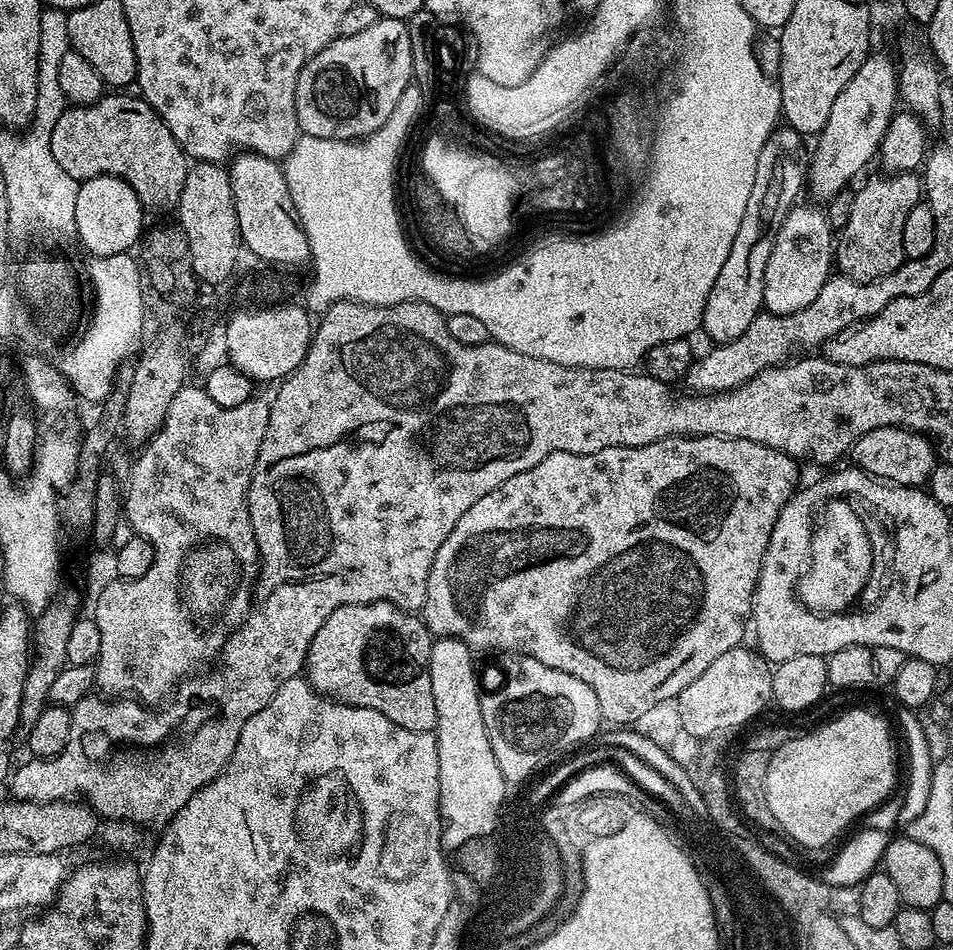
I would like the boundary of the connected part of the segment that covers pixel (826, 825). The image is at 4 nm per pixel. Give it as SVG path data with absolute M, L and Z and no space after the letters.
M856 708L822 725L817 732L785 739L780 756L775 756L772 770L766 773L765 794L770 814L781 833L784 831L794 843L801 844L801 849L823 850L831 840L839 841L859 816L878 807L891 794L895 784L896 752L892 749L887 722L864 708Z

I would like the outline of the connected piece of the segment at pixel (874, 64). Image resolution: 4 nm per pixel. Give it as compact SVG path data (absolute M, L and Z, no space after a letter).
M869 54L862 66L858 66L858 74L854 74L854 78L846 82L842 94L834 98L830 118L826 118L826 126L818 133L816 152L814 148L808 165L806 188L809 193L812 191L817 196L817 201L827 202L834 194L845 191L849 187L848 183L871 160L873 163L898 108L897 71L893 61L891 64L884 56Z

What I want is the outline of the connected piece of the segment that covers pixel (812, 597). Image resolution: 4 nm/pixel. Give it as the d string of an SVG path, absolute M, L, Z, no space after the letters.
M847 499L830 500L815 517L805 565L807 568L797 579L797 596L817 614L847 611L868 584L872 564L872 547L861 519L849 506Z

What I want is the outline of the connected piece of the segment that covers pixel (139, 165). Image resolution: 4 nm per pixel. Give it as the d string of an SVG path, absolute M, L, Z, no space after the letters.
M105 94L93 104L65 107L62 118L54 122L50 150L70 178L83 182L99 176L117 176L132 187L149 213L179 209L189 157L146 101L136 94L124 95L128 94Z

